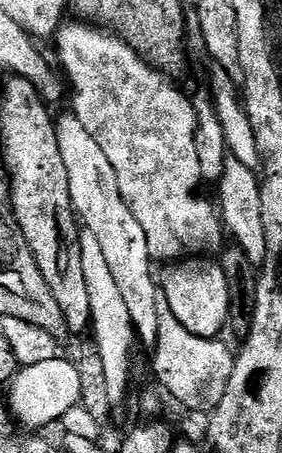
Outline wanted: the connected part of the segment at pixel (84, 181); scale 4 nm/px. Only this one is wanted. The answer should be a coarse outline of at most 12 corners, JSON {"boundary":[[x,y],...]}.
{"boundary":[[55,132],[80,224],[101,244],[138,342],[159,342],[156,272],[101,145]]}

